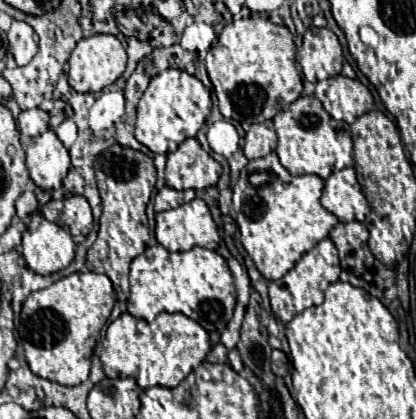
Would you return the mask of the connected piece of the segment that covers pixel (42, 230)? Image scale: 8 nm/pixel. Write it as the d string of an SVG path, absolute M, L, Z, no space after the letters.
M37 213L23 233L23 255L31 271L51 275L73 261L75 243L65 229Z

